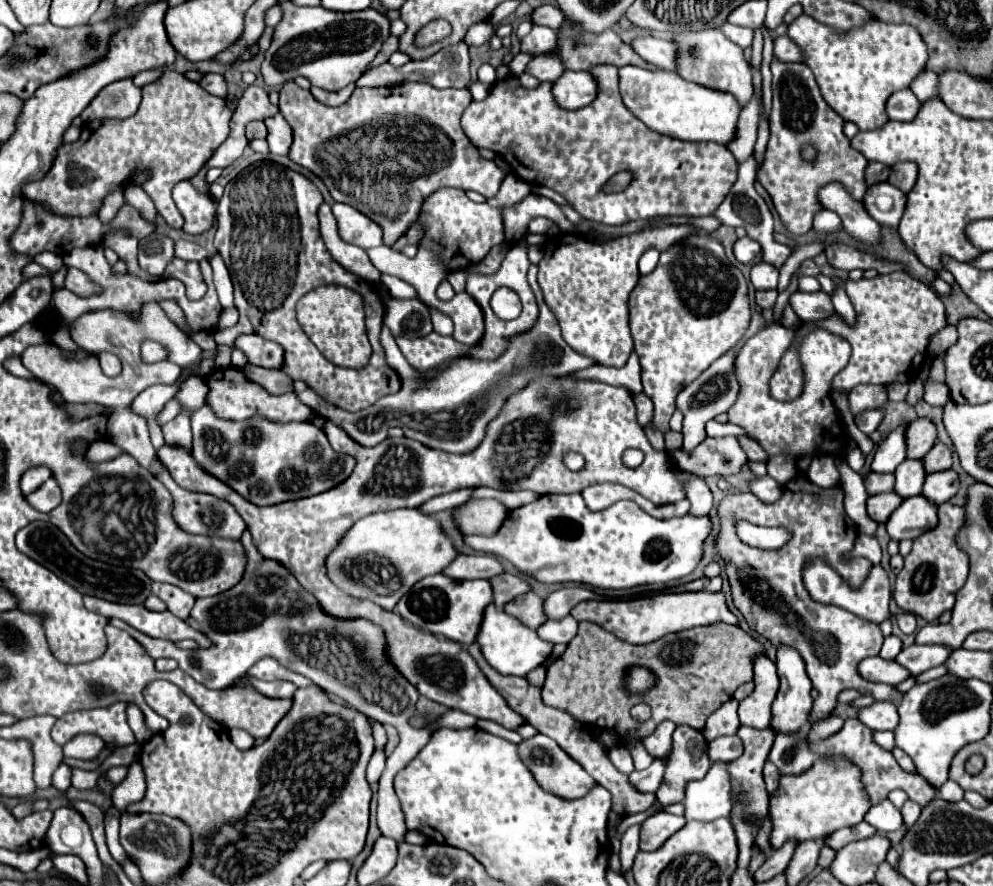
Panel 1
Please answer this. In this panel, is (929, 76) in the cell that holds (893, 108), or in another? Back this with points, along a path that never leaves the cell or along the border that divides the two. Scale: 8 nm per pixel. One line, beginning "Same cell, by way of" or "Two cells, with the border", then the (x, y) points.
Two cells, with the border (910, 88), (911, 91), (914, 92), (914, 95), (916, 95), (916, 97), (924, 104)

